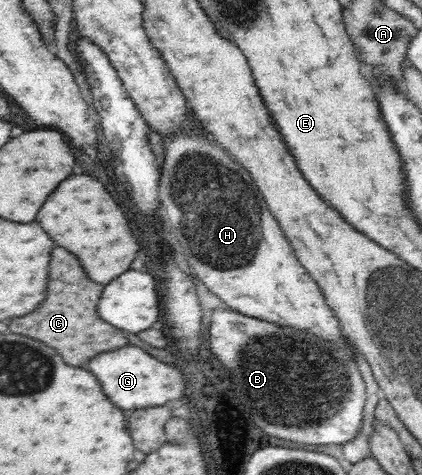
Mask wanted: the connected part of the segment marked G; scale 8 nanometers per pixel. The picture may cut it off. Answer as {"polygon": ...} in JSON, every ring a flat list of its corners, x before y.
{"polygon":[[127,346,109,354,99,354,97,358,93,358,93,362,89,362,89,370,101,380,101,386,109,400,123,410,165,406,172,400,179,400,185,394,186,382,181,364,165,364,137,346]]}

